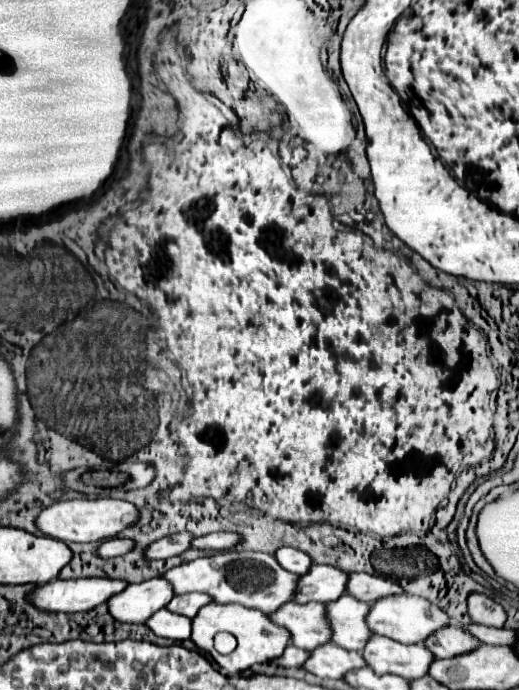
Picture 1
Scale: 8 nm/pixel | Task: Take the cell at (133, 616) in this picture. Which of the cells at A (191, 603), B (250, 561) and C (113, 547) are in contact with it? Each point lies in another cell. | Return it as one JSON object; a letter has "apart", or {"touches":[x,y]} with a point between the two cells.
{"A":{"touches":[169,601]},"B":{"touches":[169,582]},"C":"apart"}

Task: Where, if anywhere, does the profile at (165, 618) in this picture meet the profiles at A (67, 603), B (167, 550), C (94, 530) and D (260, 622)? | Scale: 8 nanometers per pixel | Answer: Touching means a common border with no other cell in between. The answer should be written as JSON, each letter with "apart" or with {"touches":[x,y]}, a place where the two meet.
{"A":"apart","B":"apart","C":"apart","D":{"touches":[191,629]}}

